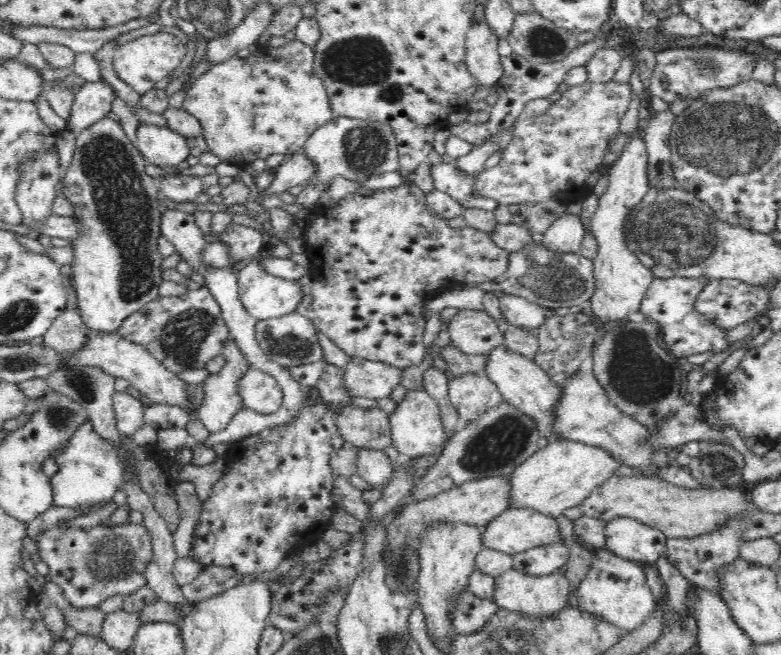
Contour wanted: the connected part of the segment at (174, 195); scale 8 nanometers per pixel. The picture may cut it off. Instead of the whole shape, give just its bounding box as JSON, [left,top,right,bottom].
[158,174,206,203]

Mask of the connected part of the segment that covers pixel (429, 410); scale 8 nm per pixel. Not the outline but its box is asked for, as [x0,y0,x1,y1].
[389,390,447,459]

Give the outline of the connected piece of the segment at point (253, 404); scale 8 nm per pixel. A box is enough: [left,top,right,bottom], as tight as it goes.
[238,368,283,416]

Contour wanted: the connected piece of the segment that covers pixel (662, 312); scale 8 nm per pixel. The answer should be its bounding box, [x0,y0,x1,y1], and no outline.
[640,276,731,359]

